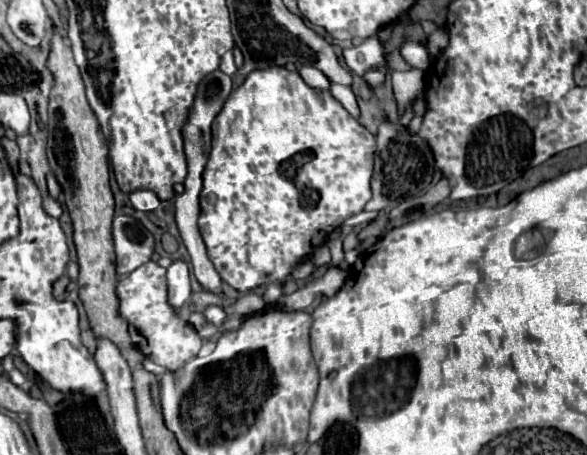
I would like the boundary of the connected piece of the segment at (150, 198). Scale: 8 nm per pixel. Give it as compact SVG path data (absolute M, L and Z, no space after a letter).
M138 189L138 191L132 191L130 193L130 203L134 209L138 211L154 211L160 207L160 199L154 191L148 191L148 189Z

